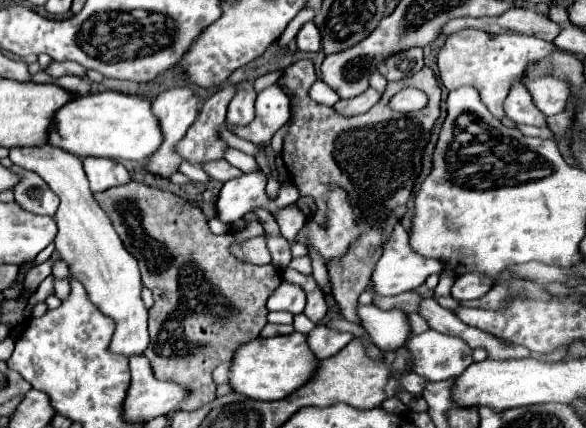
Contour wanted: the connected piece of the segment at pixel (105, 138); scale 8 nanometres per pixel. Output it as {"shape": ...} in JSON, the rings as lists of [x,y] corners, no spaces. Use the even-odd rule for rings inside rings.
{"shape":[[[100,91],[66,103],[56,115],[56,131],[50,129],[50,145],[70,151],[78,157],[110,157],[110,159],[134,159],[144,161],[152,157],[162,145],[164,135],[156,115],[152,113],[152,101],[148,97],[126,95],[118,91]]]}

